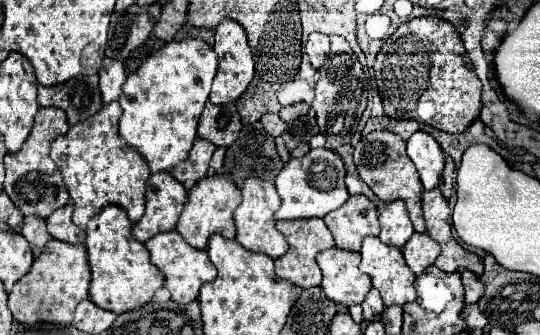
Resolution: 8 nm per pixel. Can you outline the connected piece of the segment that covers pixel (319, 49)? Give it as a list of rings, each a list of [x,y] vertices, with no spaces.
[[[311,33],[305,45],[305,51],[309,55],[309,61],[315,69],[319,69],[325,61],[325,57],[329,55],[329,37],[321,35],[321,33]]]

